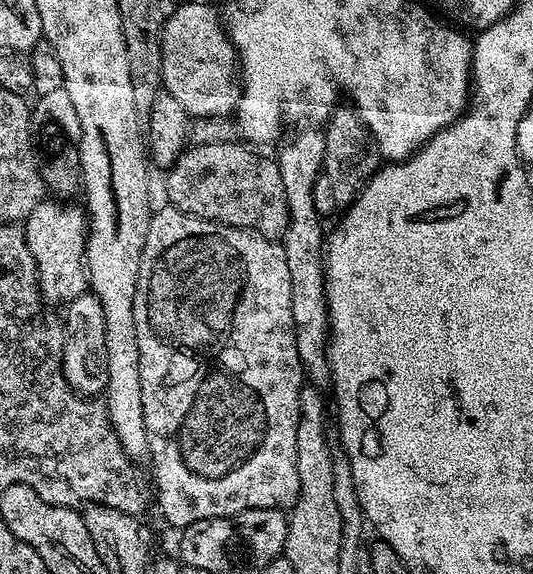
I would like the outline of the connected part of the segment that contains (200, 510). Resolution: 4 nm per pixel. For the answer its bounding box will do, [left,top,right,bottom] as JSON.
[133,207,305,531]

